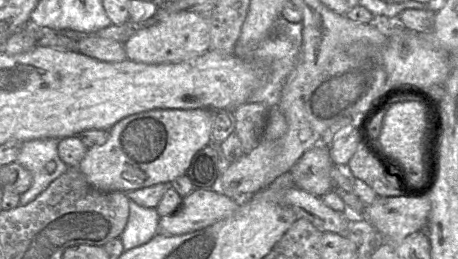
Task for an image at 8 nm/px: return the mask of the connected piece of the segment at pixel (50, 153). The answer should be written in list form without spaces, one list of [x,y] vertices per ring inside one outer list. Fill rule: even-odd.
[[[45,138],[23,143],[16,162],[29,170],[33,182],[31,187],[21,194],[19,205],[24,206],[32,202],[55,179],[69,169],[69,166],[58,155],[60,140],[59,138]],[[49,161],[56,163],[56,169],[52,172],[46,170],[46,164]]]

